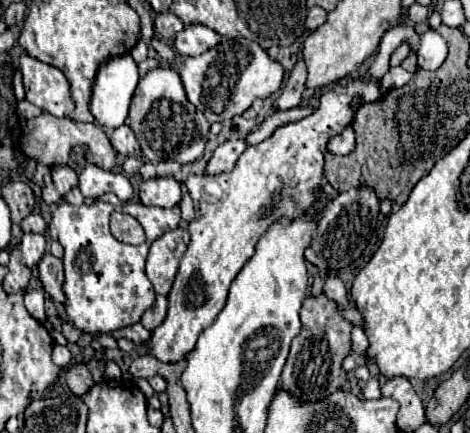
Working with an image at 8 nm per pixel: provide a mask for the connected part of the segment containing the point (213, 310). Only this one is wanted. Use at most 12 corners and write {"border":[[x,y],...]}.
{"border":[[355,77],[309,117],[189,175],[195,219],[153,355],[181,361],[283,215],[323,181],[329,137],[381,97]]}

